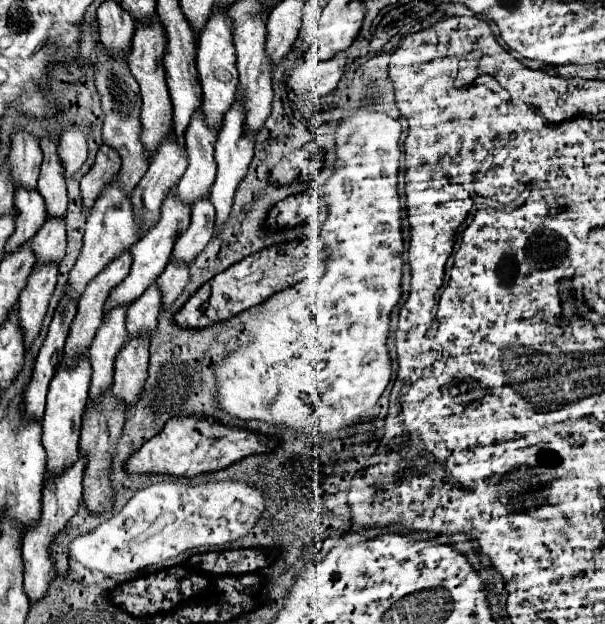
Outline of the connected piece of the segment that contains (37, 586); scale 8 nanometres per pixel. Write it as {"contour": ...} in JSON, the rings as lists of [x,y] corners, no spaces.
{"contour":[[[80,456],[80,460],[72,468],[64,470],[60,476],[48,480],[44,484],[44,490],[42,490],[42,518],[24,536],[24,542],[22,542],[24,590],[28,592],[28,600],[32,600],[32,604],[36,604],[36,600],[42,600],[44,598],[44,592],[48,592],[48,584],[52,582],[52,576],[56,576],[56,566],[52,564],[50,546],[52,546],[54,536],[68,526],[70,518],[76,514],[76,508],[82,502],[82,474],[84,474],[84,464],[86,464],[86,460]]]}

